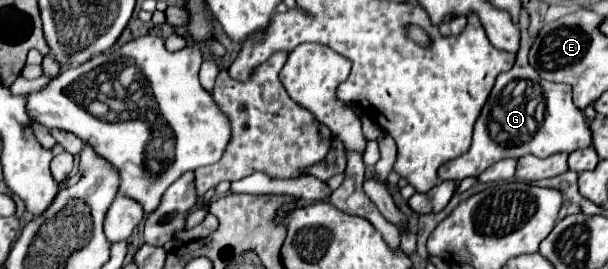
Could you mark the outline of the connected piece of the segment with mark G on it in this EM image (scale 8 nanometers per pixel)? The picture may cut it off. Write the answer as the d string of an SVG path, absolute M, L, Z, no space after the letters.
M527 49L517 55L513 69L501 73L495 87L475 123L473 143L469 151L439 167L439 179L461 181L471 175L481 175L493 163L507 157L523 157L527 153L537 157L549 157L553 153L571 153L591 145L589 123L579 107L571 99L571 87L567 83L549 83L533 71L527 63Z

